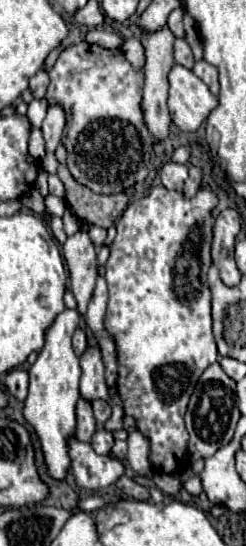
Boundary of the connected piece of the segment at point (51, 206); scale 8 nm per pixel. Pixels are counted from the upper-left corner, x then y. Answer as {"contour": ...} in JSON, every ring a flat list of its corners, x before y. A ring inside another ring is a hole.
{"contour":[[48,195,48,197,46,197,46,211,48,211,48,213,52,213,52,215,62,215,64,207,66,207,64,199,58,199,58,197,54,197,54,195]]}

